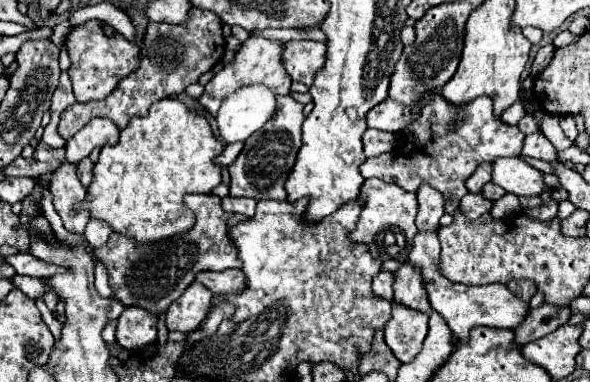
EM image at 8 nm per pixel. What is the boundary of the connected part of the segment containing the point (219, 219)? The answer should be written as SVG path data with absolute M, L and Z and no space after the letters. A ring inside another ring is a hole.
M212 193L208 195L186 195L186 209L196 217L196 225L186 235L176 235L166 241L152 245L134 245L124 235L110 235L108 243L96 249L96 257L106 263L110 275L110 287L126 307L138 305L146 311L166 311L172 301L176 301L184 289L194 281L198 271L224 271L230 267L242 267L238 259L238 249L228 237L228 219L232 217L220 207L220 199Z

